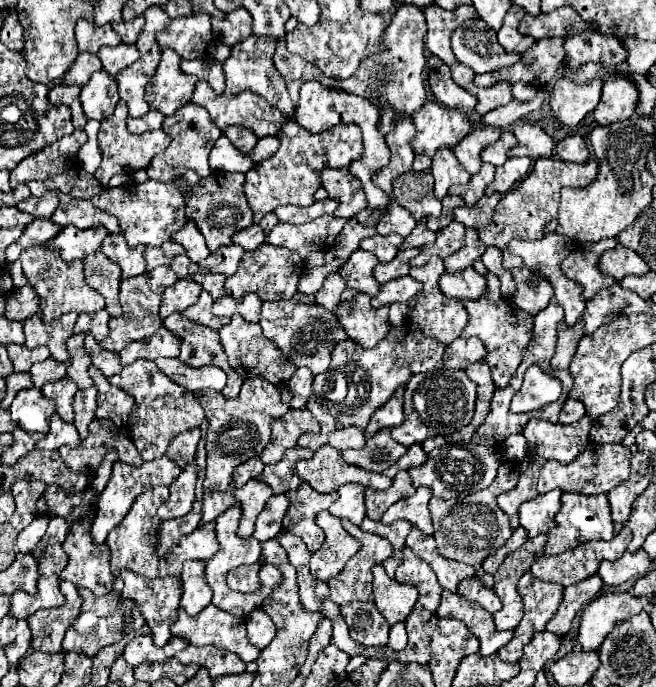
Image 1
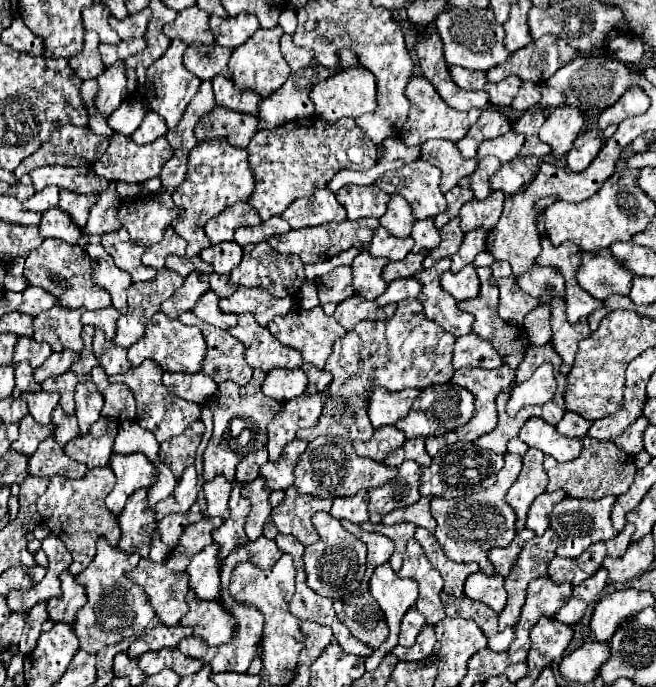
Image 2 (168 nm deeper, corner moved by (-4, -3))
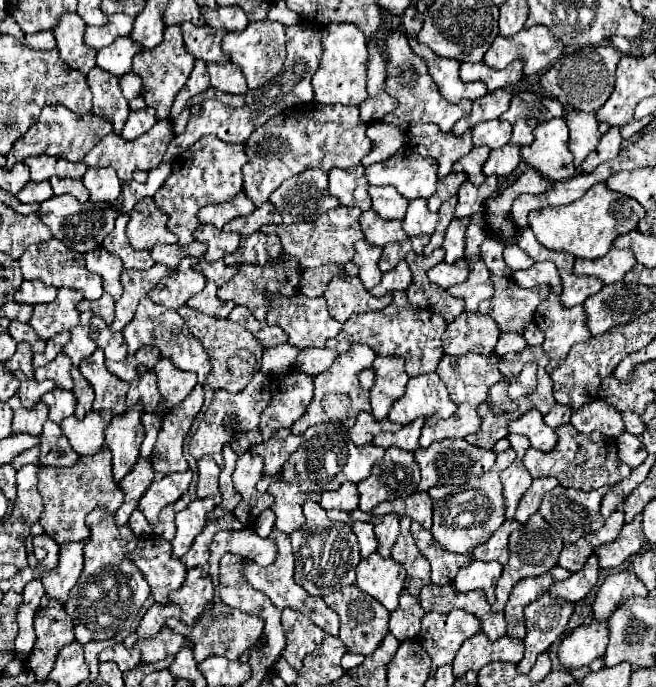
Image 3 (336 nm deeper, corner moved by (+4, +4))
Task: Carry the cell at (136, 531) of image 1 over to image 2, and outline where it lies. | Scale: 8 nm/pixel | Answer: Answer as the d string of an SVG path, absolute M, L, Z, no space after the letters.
M136 490L130 498L128 504L124 506L124 512L118 516L122 536L118 542L118 548L130 554L140 554L142 558L148 558L150 552L150 536L152 530L156 528L154 512L148 510L148 500L146 500L146 490Z

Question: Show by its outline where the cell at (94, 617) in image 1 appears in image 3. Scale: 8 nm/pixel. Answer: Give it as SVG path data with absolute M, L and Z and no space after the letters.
M102 509L92 511L86 517L86 523L90 527L90 539L84 545L84 571L64 603L66 613L74 621L74 635L80 645L90 641L122 639L134 633L138 627L138 611L150 595L144 575L128 559L130 551L134 551L138 543L132 529L128 525L116 527L114 517Z

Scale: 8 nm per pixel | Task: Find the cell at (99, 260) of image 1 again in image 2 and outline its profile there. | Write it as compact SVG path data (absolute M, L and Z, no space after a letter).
M88 244L86 252L92 260L92 280L100 286L106 288L112 296L112 306L118 308L122 314L126 312L126 290L132 284L132 278L128 272L118 268L112 260L112 256L102 248L102 244Z

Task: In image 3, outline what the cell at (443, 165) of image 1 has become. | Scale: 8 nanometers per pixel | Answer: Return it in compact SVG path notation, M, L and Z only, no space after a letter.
M416 125L408 131L408 145L414 147L422 157L432 157L438 161L438 179L444 179L452 165L472 151L470 131L464 137L454 137L452 133L440 131L436 125Z

